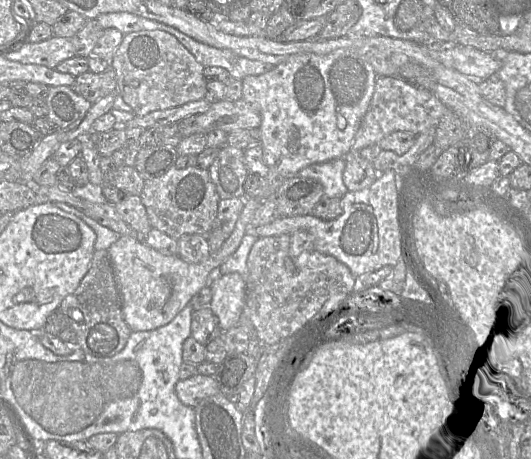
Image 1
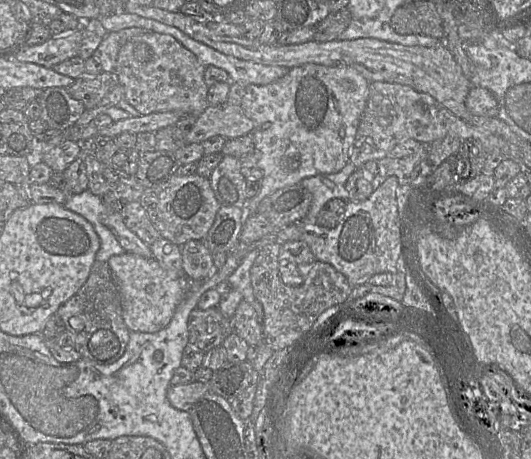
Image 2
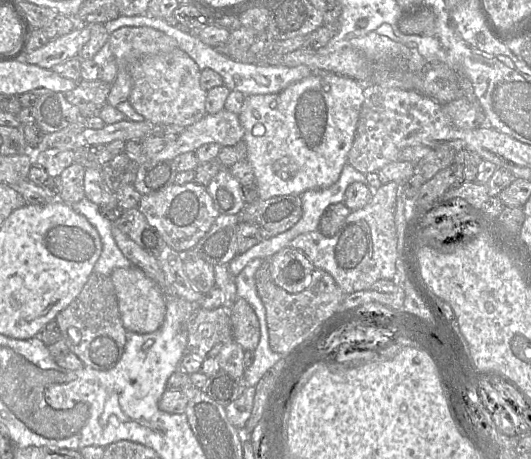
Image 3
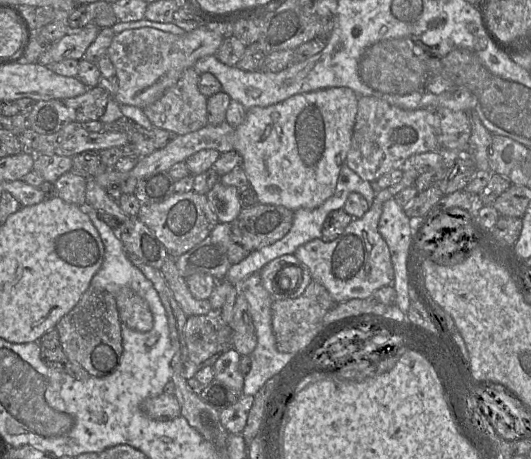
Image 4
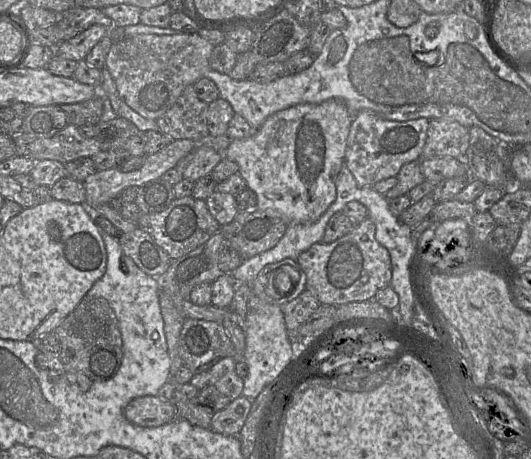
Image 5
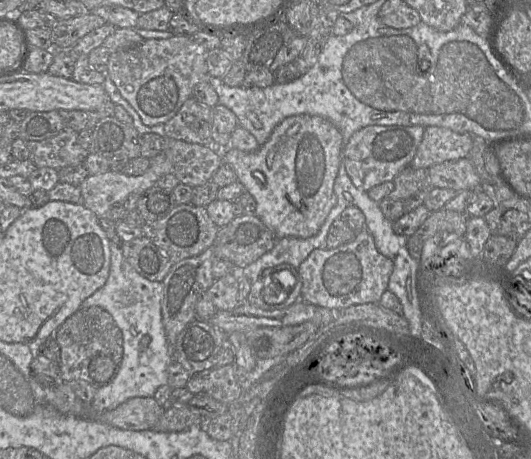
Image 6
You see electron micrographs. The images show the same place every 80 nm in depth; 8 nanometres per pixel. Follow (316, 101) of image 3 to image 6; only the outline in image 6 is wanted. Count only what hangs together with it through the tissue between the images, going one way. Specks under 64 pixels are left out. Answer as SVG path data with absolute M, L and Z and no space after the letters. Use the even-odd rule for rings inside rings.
M296 115L284 119L267 142L254 152L232 147L222 150L222 163L233 169L256 201L255 214L278 239L309 238L317 234L337 203L334 182L344 143L340 131L326 118Z

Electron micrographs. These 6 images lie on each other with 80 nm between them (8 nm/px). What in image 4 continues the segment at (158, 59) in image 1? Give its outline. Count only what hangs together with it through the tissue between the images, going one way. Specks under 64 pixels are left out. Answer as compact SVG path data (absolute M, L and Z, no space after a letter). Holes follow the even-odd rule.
M194 67L187 68L175 85L165 91L162 97L143 109L152 125L175 133L177 136L195 132L205 127L207 121L207 97L200 93L198 80L200 74Z

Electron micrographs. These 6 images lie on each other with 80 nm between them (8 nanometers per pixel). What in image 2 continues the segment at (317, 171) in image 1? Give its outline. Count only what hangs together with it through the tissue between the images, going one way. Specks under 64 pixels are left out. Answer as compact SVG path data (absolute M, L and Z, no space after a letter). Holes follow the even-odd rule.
M348 162L337 173L320 174L303 179L301 185L312 195L309 212L303 220L315 224L320 210L328 201L332 199L347 201L348 192L345 184L356 169L352 163Z

